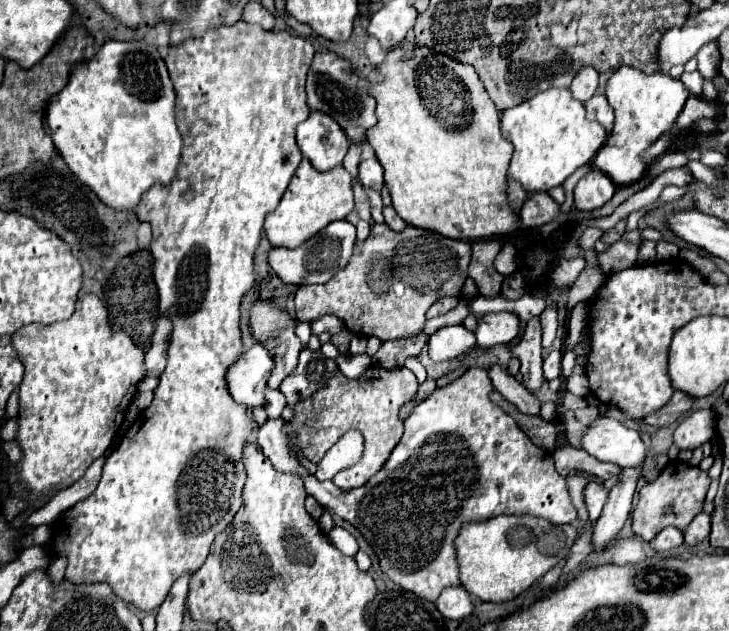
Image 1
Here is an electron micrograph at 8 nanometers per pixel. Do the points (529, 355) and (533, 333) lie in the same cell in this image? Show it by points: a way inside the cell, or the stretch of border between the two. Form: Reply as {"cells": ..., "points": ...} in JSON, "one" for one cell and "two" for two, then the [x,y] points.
{"cells":"one","points":[[525,353],[530,346],[537,338]]}

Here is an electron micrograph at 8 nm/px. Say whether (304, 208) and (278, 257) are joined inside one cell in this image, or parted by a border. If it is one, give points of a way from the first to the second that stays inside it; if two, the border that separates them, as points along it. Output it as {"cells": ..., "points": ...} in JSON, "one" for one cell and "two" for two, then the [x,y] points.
{"cells":"two","points":[[273,247],[300,247],[300,244],[312,239],[312,236],[323,231],[325,227],[328,227],[328,224],[346,219]]}

